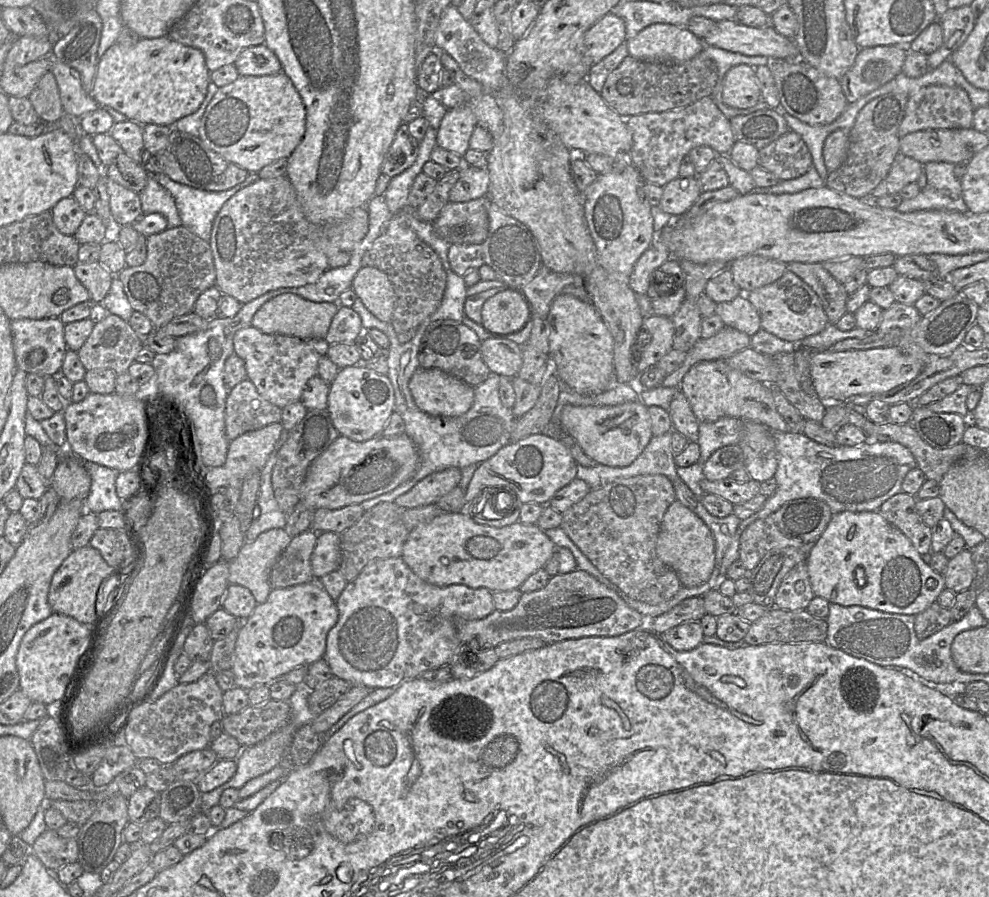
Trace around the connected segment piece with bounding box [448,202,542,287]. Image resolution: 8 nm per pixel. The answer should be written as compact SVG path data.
M490 202L488 208L489 229L481 244L451 244L448 260L451 269L463 277L469 270L490 266L497 274L497 280L504 284L523 287L529 283L542 266L540 247L536 237L527 226L507 215L496 204Z

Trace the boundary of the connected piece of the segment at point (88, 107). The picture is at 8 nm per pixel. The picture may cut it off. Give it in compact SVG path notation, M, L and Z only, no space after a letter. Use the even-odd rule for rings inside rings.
M54 60L51 72L58 85L64 112L81 118L100 107L92 95L82 87L80 75L75 69Z

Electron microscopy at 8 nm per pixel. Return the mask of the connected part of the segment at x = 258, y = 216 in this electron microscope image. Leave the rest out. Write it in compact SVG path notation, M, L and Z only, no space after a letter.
M286 175L258 179L227 200L214 219L210 247L216 269L215 285L222 294L230 295L245 304L271 290L315 283L329 268L327 256L339 250L351 253L355 245L366 236L368 225L366 206L352 209L345 218L334 223L313 224L305 217L295 189Z

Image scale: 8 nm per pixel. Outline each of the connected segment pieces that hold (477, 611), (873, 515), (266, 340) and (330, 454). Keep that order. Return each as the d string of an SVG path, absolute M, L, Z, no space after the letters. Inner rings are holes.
M401 557L373 560L361 573L348 582L335 601L338 621L329 630L323 658L333 676L347 681L351 686L369 689L398 687L416 679L426 671L450 666L462 649L455 627L455 618L467 621L480 620L495 610L493 592L486 588L470 588L461 584L439 587L420 579Z
M878 511L833 514L824 532L811 546L806 566L815 596L842 606L857 605L887 613L917 615L936 602L945 589L943 576L926 564L912 542Z
M253 326L238 330L233 337L234 353L245 362L247 379L255 386L257 392L268 402L279 407L300 401L307 381L318 373L318 362L327 354L329 345L325 339L300 339L298 337L265 334Z
M405 434L393 438L376 436L364 442L355 442L340 435L309 466L300 491L300 501L314 511L360 505L410 480L418 466L418 450Z

